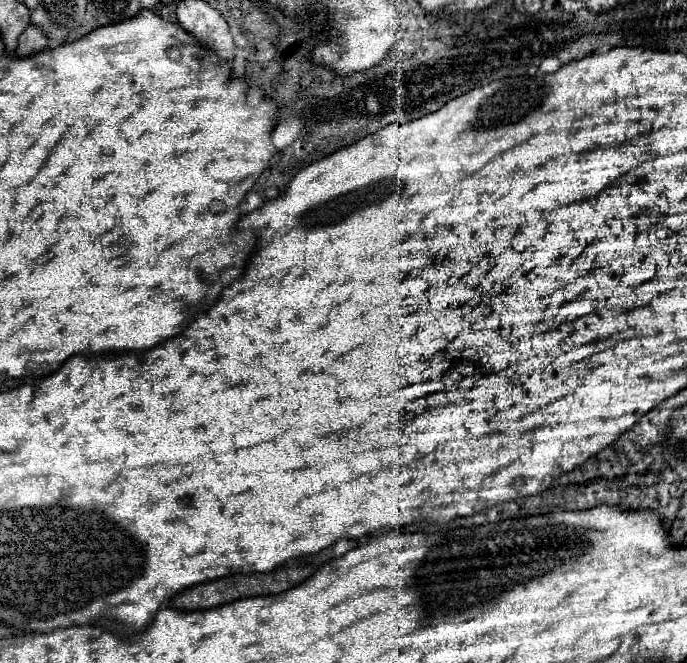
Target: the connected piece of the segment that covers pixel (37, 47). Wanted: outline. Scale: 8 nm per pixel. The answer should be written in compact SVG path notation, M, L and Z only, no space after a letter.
M27 26L27 30L19 36L19 46L15 50L17 58L27 58L43 52L49 46L45 34L37 26Z

